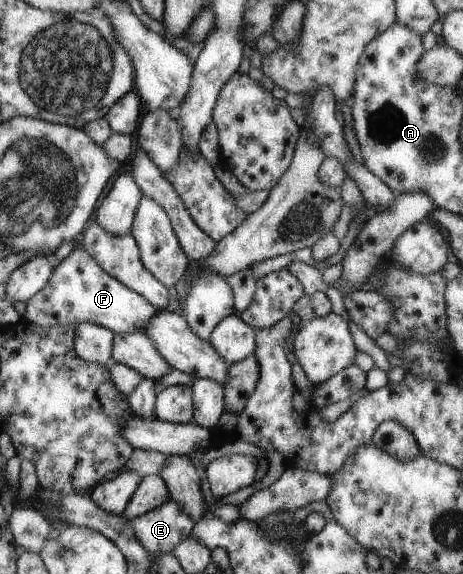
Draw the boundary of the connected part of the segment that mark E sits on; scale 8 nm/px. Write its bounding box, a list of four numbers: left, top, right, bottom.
[129,497,193,554]

